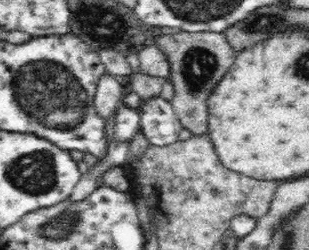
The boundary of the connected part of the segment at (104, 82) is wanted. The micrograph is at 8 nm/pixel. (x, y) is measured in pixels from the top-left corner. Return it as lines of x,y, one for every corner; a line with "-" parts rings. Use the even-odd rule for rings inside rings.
106,70
103,71
99,77
94,98
99,114
110,121
121,106
121,100
126,91
124,84
119,83
116,76
107,73

